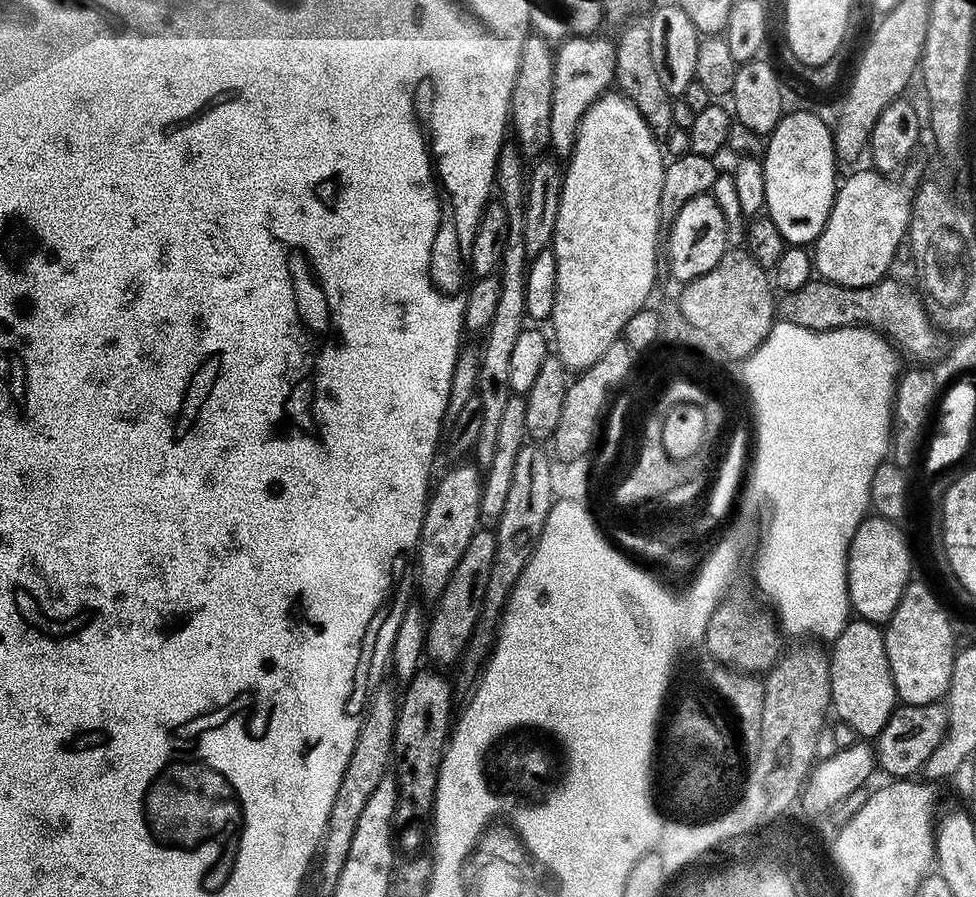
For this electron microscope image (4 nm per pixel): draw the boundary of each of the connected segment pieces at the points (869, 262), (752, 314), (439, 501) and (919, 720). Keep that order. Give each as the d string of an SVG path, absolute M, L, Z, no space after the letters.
M856 172L845 180L843 177L837 187L830 218L826 218L826 226L814 245L814 268L819 279L840 284L844 288L860 288L876 284L889 275L888 267L895 262L896 251L900 244L902 248L908 234L914 188L903 184L900 178L876 179L880 180L868 180L866 173Z
M746 250L725 252L722 262L710 274L683 285L682 291L678 305L687 321L709 333L733 361L747 361L762 346L777 319L776 304L772 301L773 281Z
M462 462L458 468L452 468L440 480L440 485L435 485L434 491L428 497L428 508L424 512L424 521L420 531L420 588L431 598L439 598L446 582L450 582L450 574L454 574L454 566L462 562L462 554L466 554L466 546L470 546L470 538L481 527L480 503L482 502L482 490L484 482L482 472L475 463Z
M939 703L897 707L882 734L874 740L876 762L881 773L884 771L888 778L912 778L923 769L926 758L934 754L950 728L949 713L945 709L943 712L940 707Z

